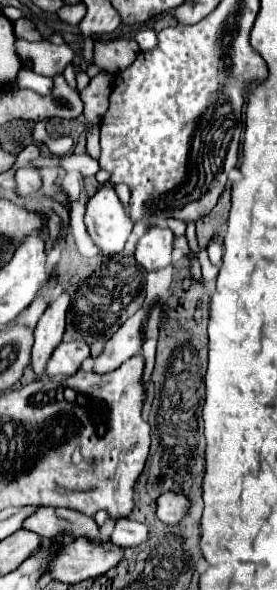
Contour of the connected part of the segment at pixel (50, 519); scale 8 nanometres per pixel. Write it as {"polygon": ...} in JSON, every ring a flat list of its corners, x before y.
{"polygon":[[41,506,29,518,25,518,23,530,35,532,43,538,51,538,53,534,71,534,71,538,87,536,93,542,109,542,107,536,99,534,99,526,93,518,69,510,69,508,55,508,55,506]]}

